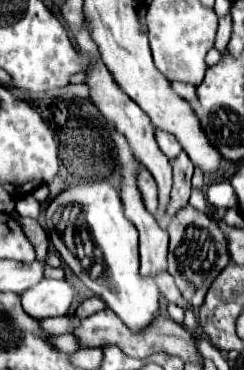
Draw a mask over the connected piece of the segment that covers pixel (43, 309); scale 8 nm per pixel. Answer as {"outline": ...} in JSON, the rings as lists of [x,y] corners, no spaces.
{"outline":[[[42,280],[38,288],[30,288],[30,292],[22,292],[22,306],[30,316],[38,320],[66,316],[70,312],[74,292],[66,280]]]}

